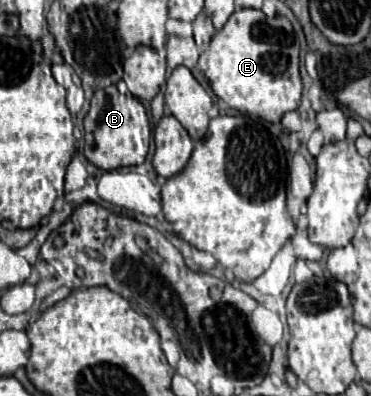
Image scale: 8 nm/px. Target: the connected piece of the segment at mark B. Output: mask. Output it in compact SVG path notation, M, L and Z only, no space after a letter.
M115 85L95 91L91 109L85 115L85 157L99 169L119 169L141 165L149 151L151 127L141 101L127 92L121 95Z

